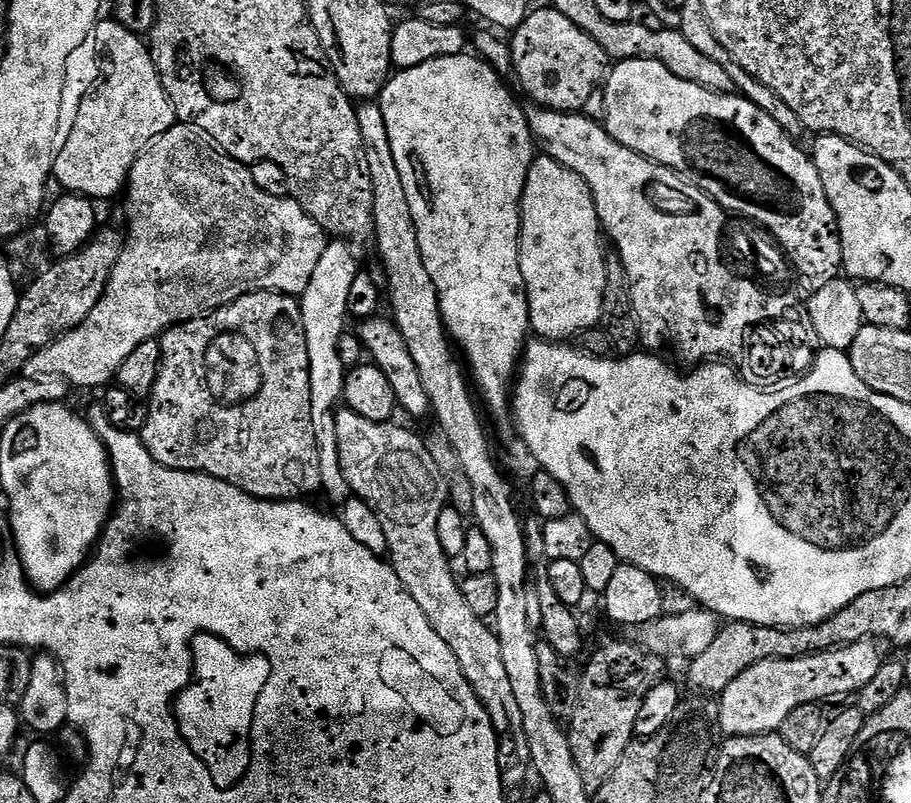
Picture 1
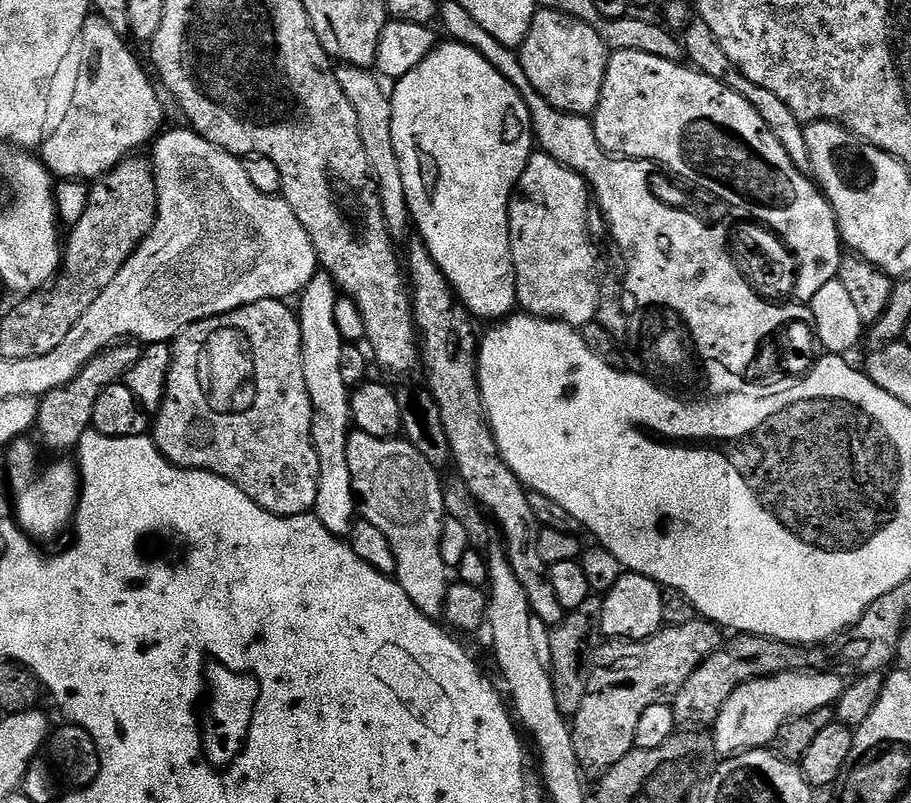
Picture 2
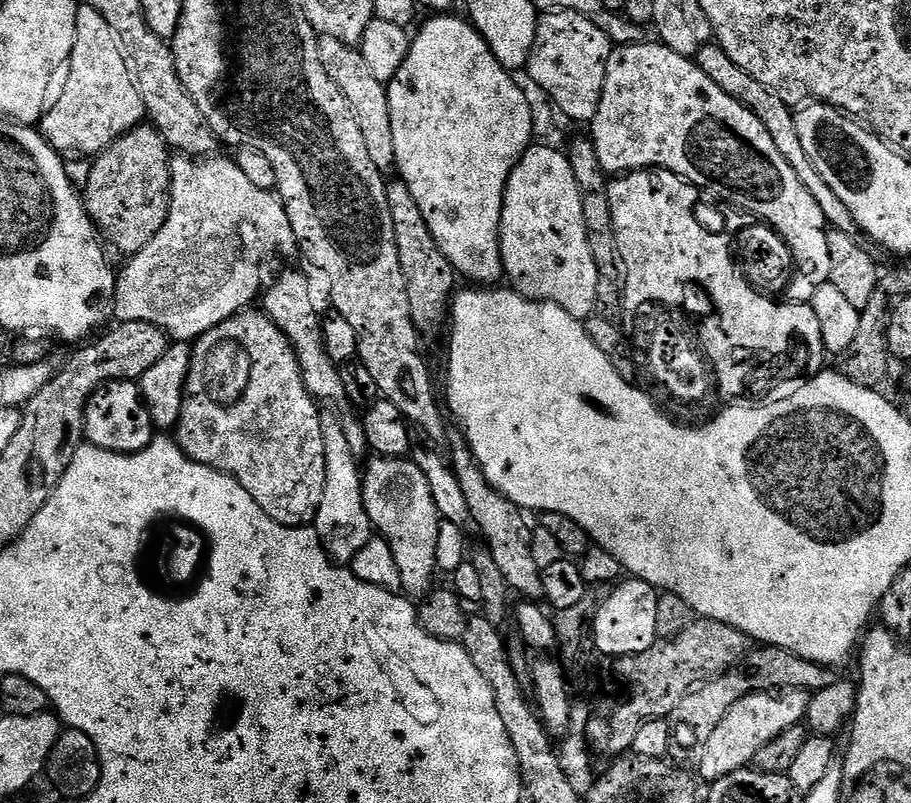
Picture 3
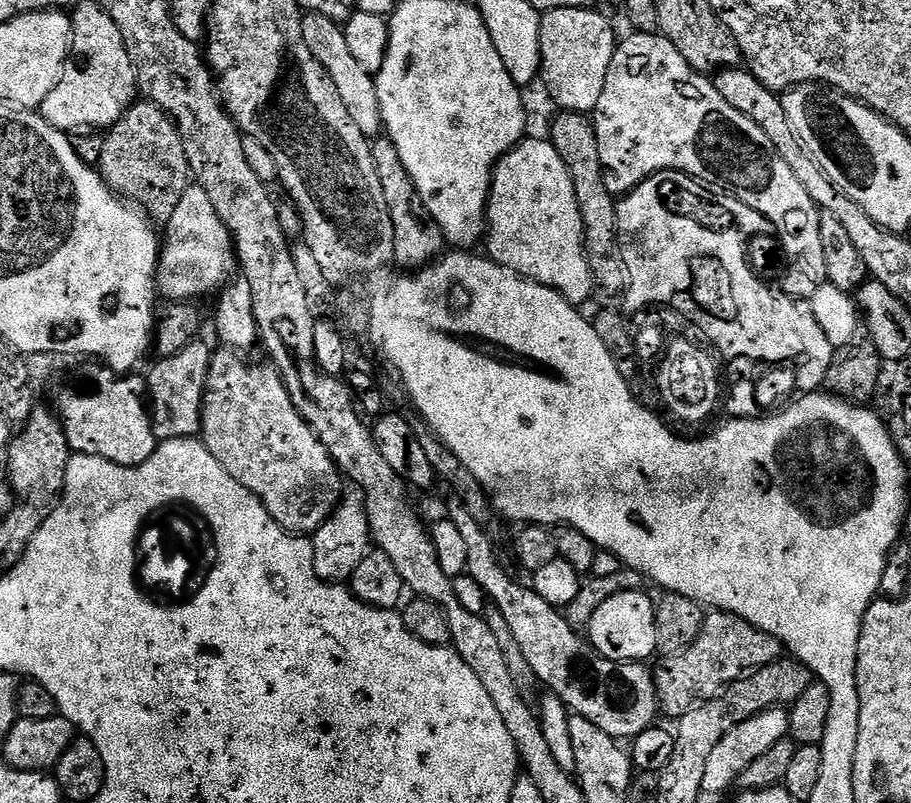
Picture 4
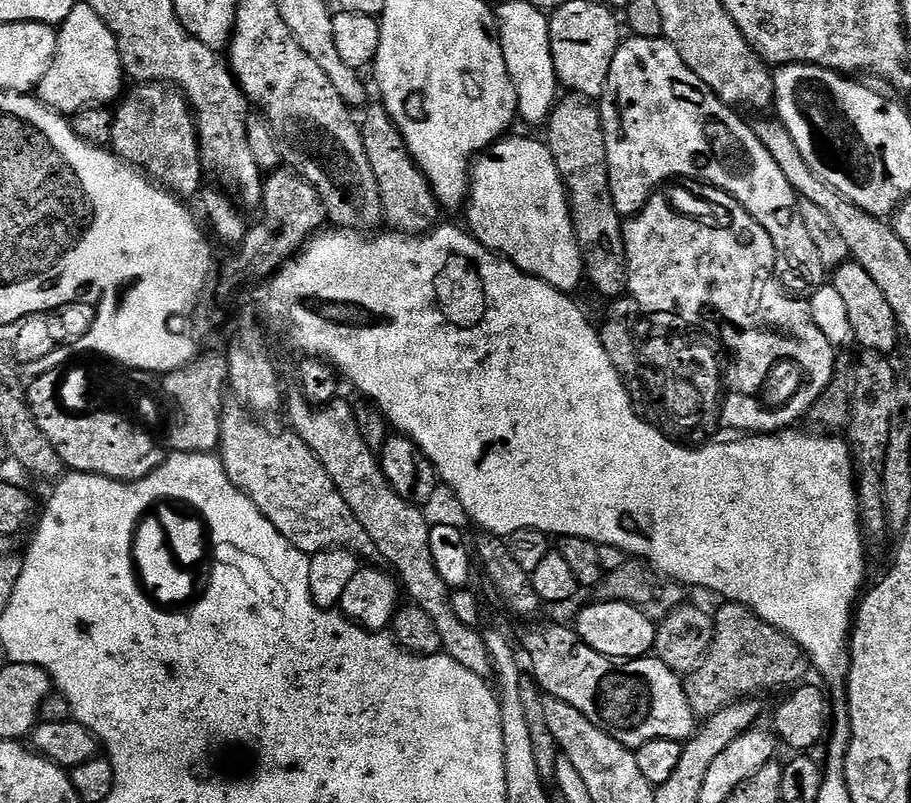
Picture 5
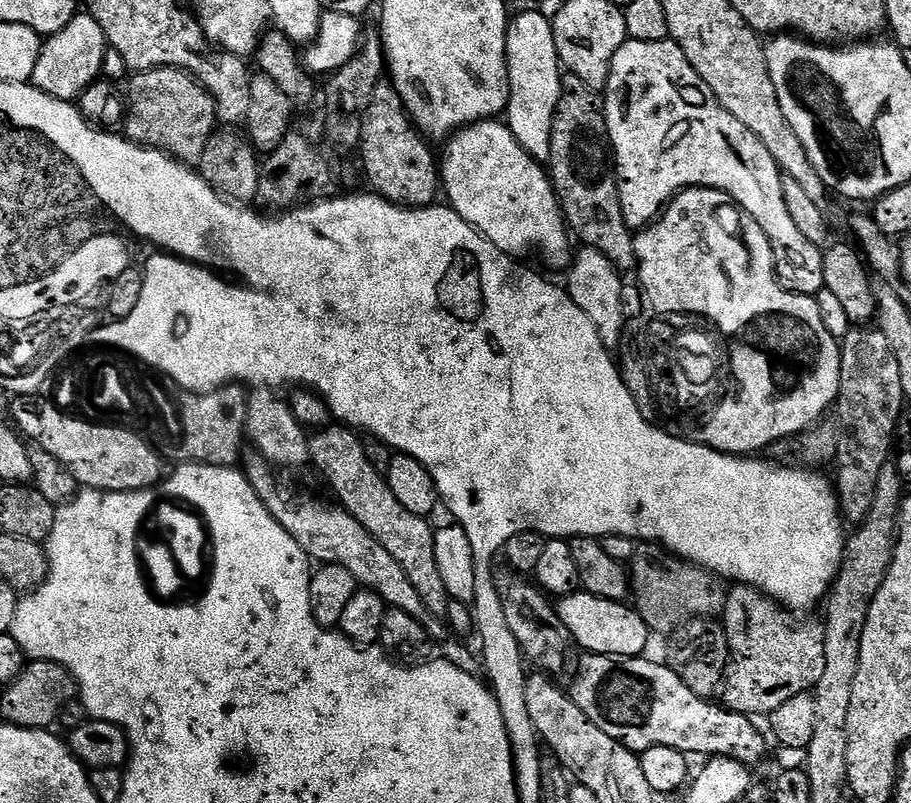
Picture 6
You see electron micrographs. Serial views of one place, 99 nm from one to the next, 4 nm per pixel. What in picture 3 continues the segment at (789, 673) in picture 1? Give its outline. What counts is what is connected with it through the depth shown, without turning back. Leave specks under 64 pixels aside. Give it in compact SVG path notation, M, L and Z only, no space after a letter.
M784 690L779 694L755 692L734 702L734 706L730 708L730 714L726 714L726 718L722 718L722 722L718 724L718 730L714 730L709 740L703 741L699 779L715 782L726 778L728 774L734 774L739 768L749 767L755 761L758 750L766 746L766 742L774 742L778 734L790 730L790 726L801 723L807 717L809 699L809 693Z

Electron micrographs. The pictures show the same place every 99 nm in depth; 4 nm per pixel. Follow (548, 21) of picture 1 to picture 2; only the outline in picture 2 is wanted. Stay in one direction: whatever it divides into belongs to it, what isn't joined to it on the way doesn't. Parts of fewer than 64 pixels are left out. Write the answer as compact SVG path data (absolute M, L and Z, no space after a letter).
M551 10L537 11L532 19L532 25L524 43L518 49L518 55L522 62L522 70L526 70L526 78L530 78L530 86L550 102L552 108L560 112L569 112L572 116L591 117L602 98L602 82L606 78L606 66L610 49L601 36L589 26L573 16L567 16L561 12Z

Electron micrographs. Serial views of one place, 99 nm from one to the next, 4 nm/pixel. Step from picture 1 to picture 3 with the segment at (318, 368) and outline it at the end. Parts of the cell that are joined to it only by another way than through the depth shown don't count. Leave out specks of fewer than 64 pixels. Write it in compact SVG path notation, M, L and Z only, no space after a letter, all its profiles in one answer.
M321 415L322 438L326 450L326 490L322 490L322 506L318 506L314 527L329 556L337 562L350 562L374 537L372 519L364 501L364 478L358 454L350 446L342 420Z

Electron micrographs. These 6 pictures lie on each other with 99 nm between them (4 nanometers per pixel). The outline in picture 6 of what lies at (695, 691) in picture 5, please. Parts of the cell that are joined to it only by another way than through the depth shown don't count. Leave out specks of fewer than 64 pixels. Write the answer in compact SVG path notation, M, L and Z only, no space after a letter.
M736 586L725 595L722 623L728 639L730 671L722 685L723 707L729 712L740 712L753 718L771 717L782 702L795 698L803 692L811 692L826 666L824 649L824 626L819 619L799 620L795 611L789 610L771 600L757 588Z

